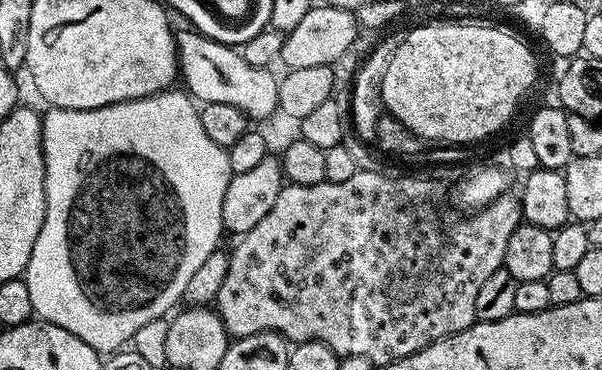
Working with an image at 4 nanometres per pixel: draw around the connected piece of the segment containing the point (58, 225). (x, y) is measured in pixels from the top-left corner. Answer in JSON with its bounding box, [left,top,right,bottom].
[23,89,234,352]

